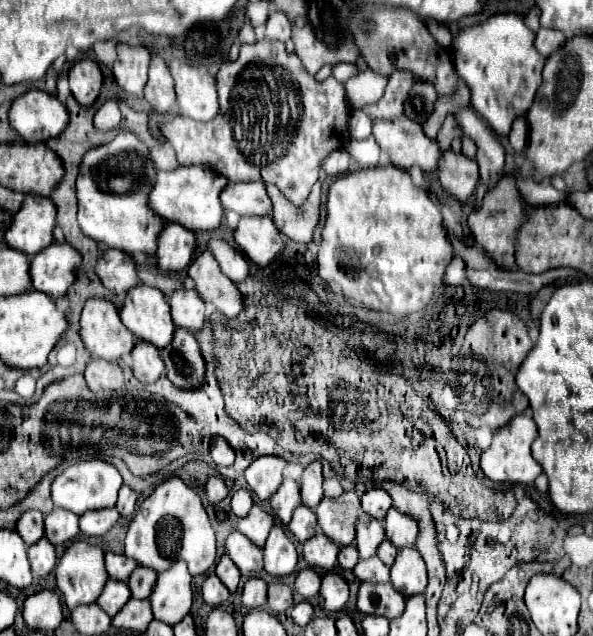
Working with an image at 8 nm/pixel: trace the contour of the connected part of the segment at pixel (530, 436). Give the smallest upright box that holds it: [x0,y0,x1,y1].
[480,412,542,484]

